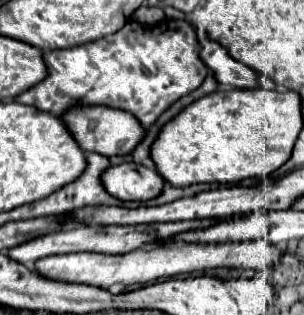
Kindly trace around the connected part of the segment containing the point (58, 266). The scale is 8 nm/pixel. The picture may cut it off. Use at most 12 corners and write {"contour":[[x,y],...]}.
{"contour":[[265,240],[41,258],[37,274],[109,288],[207,268],[267,270]]}

